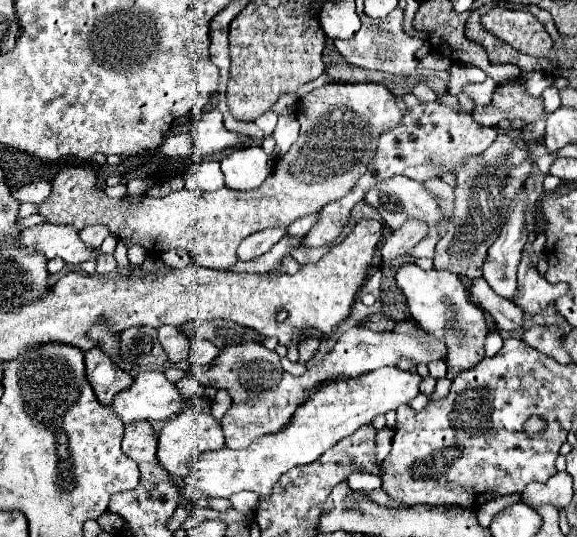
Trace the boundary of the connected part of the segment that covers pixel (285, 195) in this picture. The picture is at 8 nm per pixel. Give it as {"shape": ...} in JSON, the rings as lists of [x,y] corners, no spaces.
{"shape":[[[326,83],[300,99],[296,113],[300,121],[298,141],[284,157],[278,159],[274,173],[254,191],[230,191],[228,187],[222,187],[214,193],[198,193],[190,189],[180,189],[172,191],[166,197],[138,197],[136,201],[128,197],[110,199],[104,191],[96,187],[96,175],[90,167],[64,167],[52,181],[50,199],[38,205],[38,213],[44,215],[48,223],[66,223],[72,225],[76,231],[82,231],[88,225],[106,225],[116,239],[142,245],[148,253],[184,249],[194,257],[196,265],[226,269],[238,261],[234,259],[234,251],[238,243],[242,243],[242,239],[246,239],[248,235],[270,227],[288,227],[296,219],[316,213],[324,205],[342,199],[346,191],[352,191],[356,181],[366,173],[368,163],[376,153],[378,137],[394,129],[402,121],[402,115],[404,113],[398,107],[396,97],[380,83]]]}

